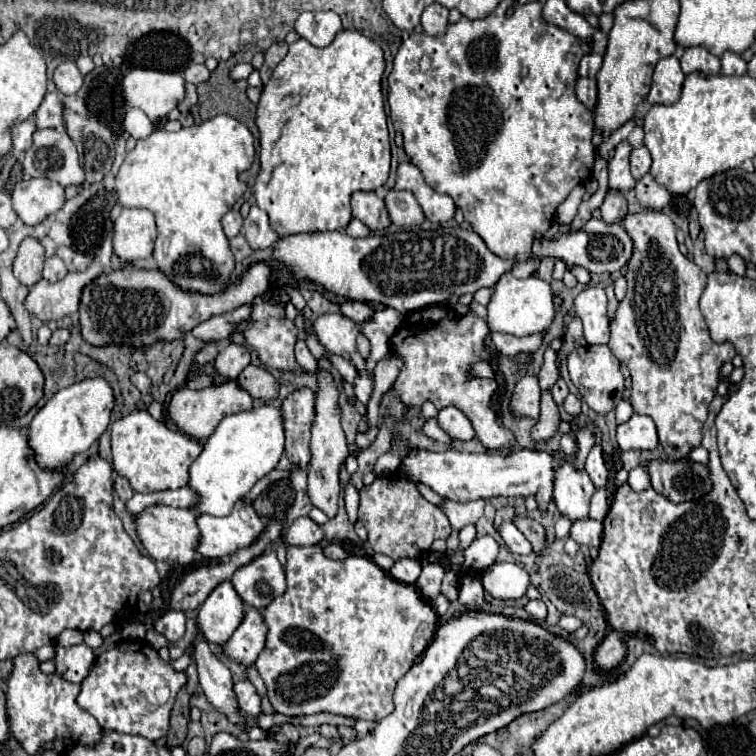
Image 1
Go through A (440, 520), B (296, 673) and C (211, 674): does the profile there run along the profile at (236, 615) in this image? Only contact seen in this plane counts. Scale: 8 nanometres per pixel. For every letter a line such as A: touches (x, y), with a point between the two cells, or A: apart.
A: apart
B: apart
C: touches (203, 634)

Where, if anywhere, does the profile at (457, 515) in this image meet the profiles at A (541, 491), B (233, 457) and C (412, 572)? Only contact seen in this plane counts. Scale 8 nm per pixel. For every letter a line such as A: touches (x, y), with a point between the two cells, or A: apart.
A: touches (465, 502)
B: apart
C: apart

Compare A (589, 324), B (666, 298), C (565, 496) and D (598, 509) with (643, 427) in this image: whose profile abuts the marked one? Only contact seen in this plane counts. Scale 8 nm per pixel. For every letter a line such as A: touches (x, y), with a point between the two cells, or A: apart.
A: apart
B: touches (653, 421)
C: apart
D: apart

